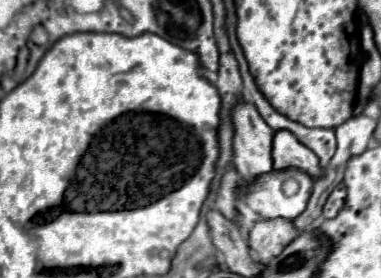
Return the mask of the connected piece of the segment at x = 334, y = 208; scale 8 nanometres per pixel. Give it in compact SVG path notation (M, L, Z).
M340 183L332 193L330 193L330 197L328 197L328 201L326 201L326 205L324 205L324 217L326 219L334 219L338 213L340 213L340 209L344 207L344 203L346 203L346 187L344 187L344 183Z

